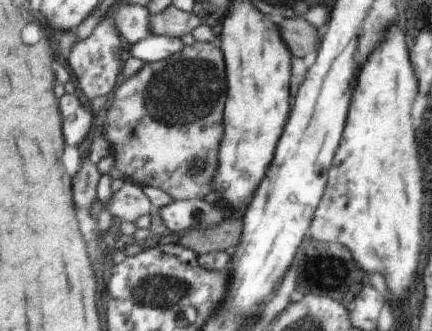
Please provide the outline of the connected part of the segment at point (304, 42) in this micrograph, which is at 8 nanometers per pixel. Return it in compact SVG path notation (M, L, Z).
M290 18L280 22L282 38L286 38L286 46L290 46L290 52L298 56L306 56L312 50L318 50L320 40L316 36L316 28L312 28L304 18Z

